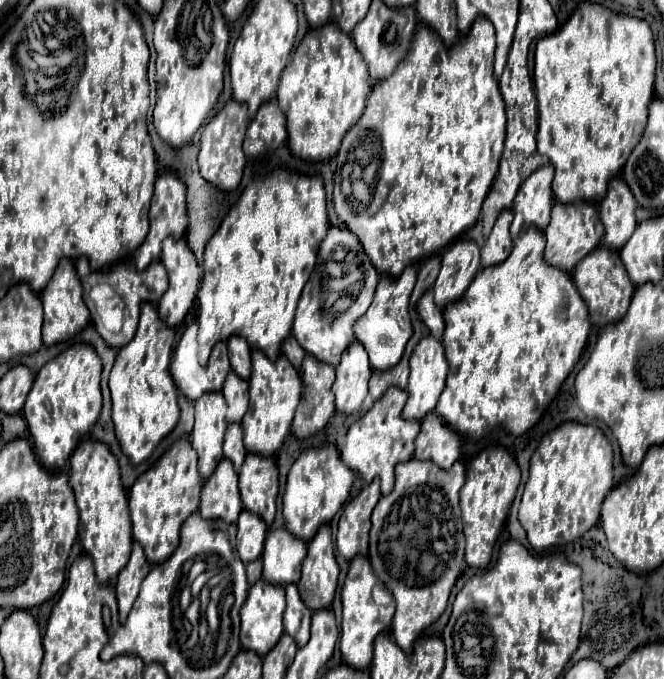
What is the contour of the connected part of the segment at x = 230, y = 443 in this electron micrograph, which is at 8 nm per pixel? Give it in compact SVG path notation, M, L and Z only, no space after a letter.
M238 423L228 425L226 441L224 441L224 457L232 461L234 469L238 471L246 459L246 447L242 443L242 427Z

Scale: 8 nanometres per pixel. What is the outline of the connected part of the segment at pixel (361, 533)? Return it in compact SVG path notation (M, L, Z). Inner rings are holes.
M374 479L366 485L340 515L336 547L344 559L354 559L356 555L368 555L368 531L370 515L380 499L380 481Z

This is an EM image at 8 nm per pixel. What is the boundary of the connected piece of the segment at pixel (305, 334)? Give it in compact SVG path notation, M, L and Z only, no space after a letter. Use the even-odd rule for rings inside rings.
M330 227L326 239L320 245L320 265L328 263L328 261L340 261L344 265L344 271L350 269L350 267L356 269L356 281L344 291L330 291L330 275L328 275L328 271L320 273L316 269L312 273L304 293L302 293L300 303L298 303L292 335L296 337L296 341L302 345L302 349L306 353L310 353L310 355L318 357L320 361L330 363L330 365L336 367L340 363L340 355L344 353L344 349L356 339L354 331L352 331L352 325L370 307L376 285L378 285L378 273L372 267L370 259L366 257L358 237L354 237L354 233L350 233L348 229ZM338 251L344 251L344 253L338 253Z

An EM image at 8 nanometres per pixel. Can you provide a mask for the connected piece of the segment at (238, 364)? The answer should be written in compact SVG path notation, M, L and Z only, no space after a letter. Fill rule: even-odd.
M230 337L228 341L228 355L230 355L230 365L234 369L234 373L238 377L242 377L244 381L248 381L250 377L250 345L246 345L246 341L242 341L242 337Z

